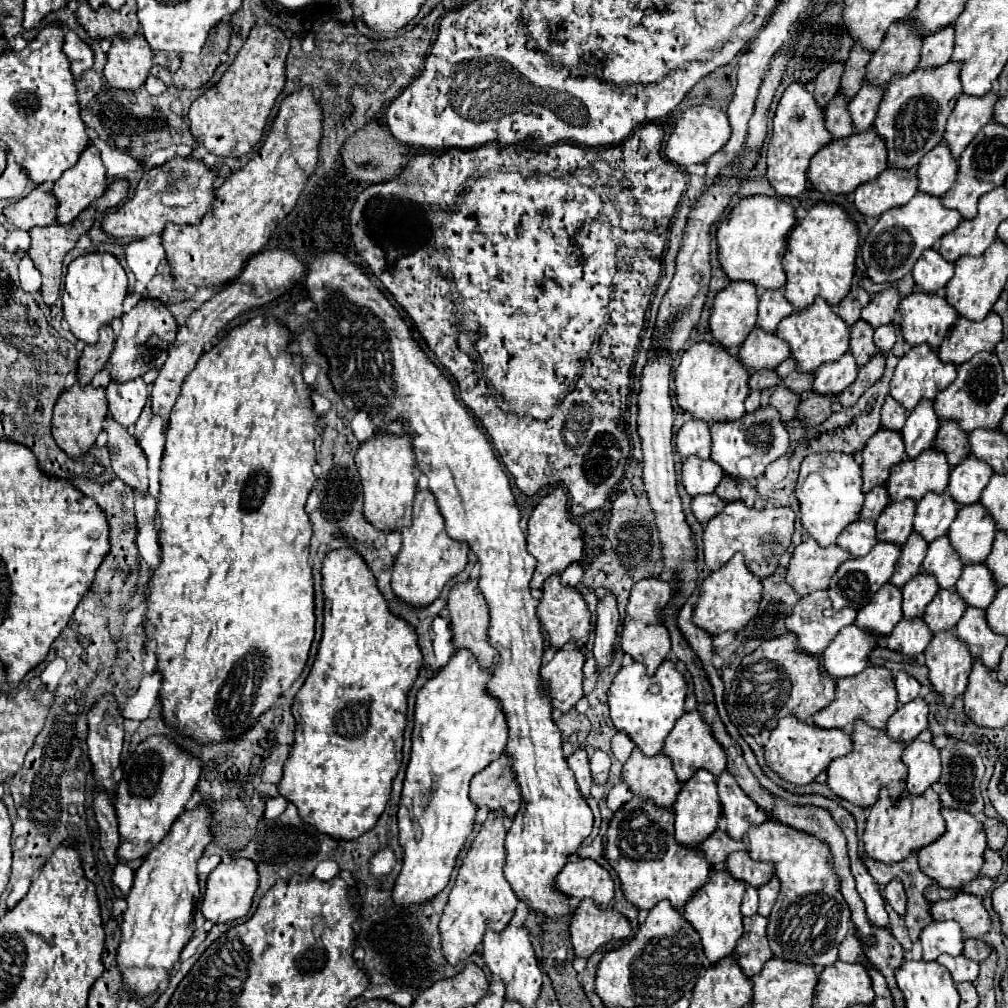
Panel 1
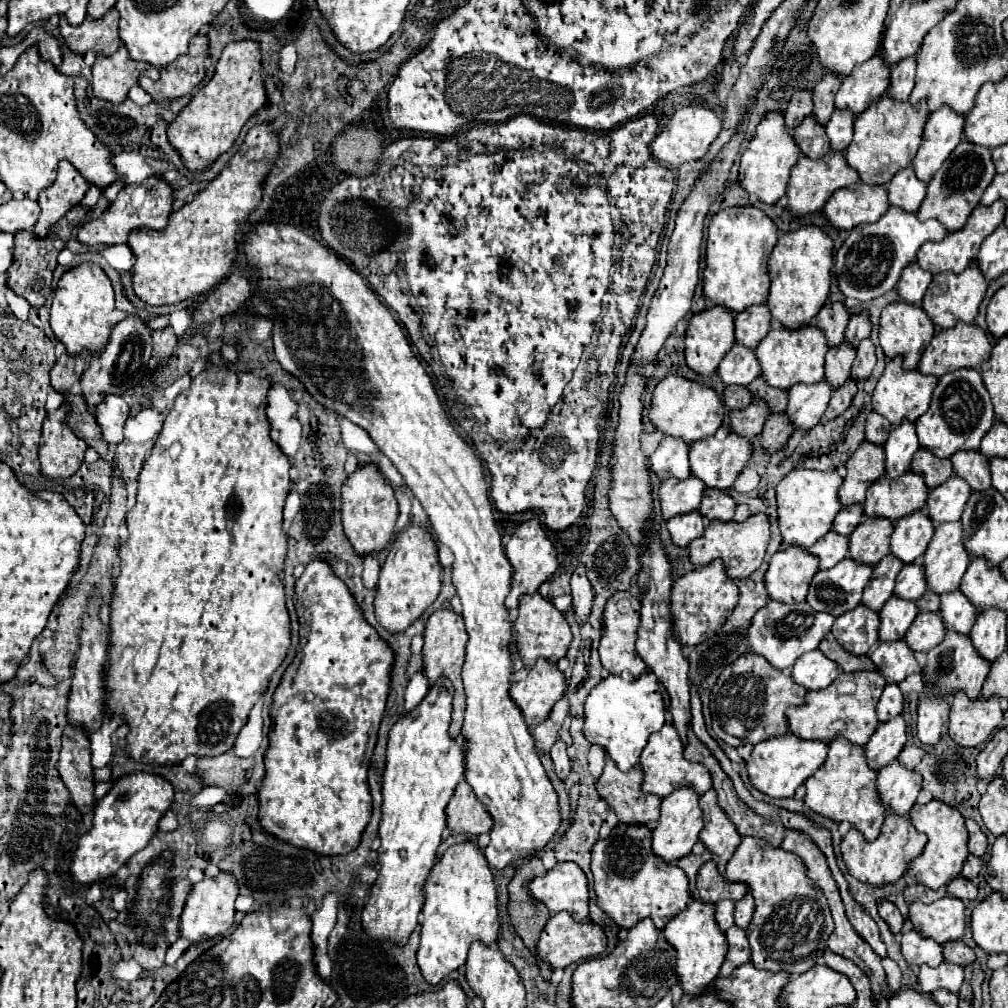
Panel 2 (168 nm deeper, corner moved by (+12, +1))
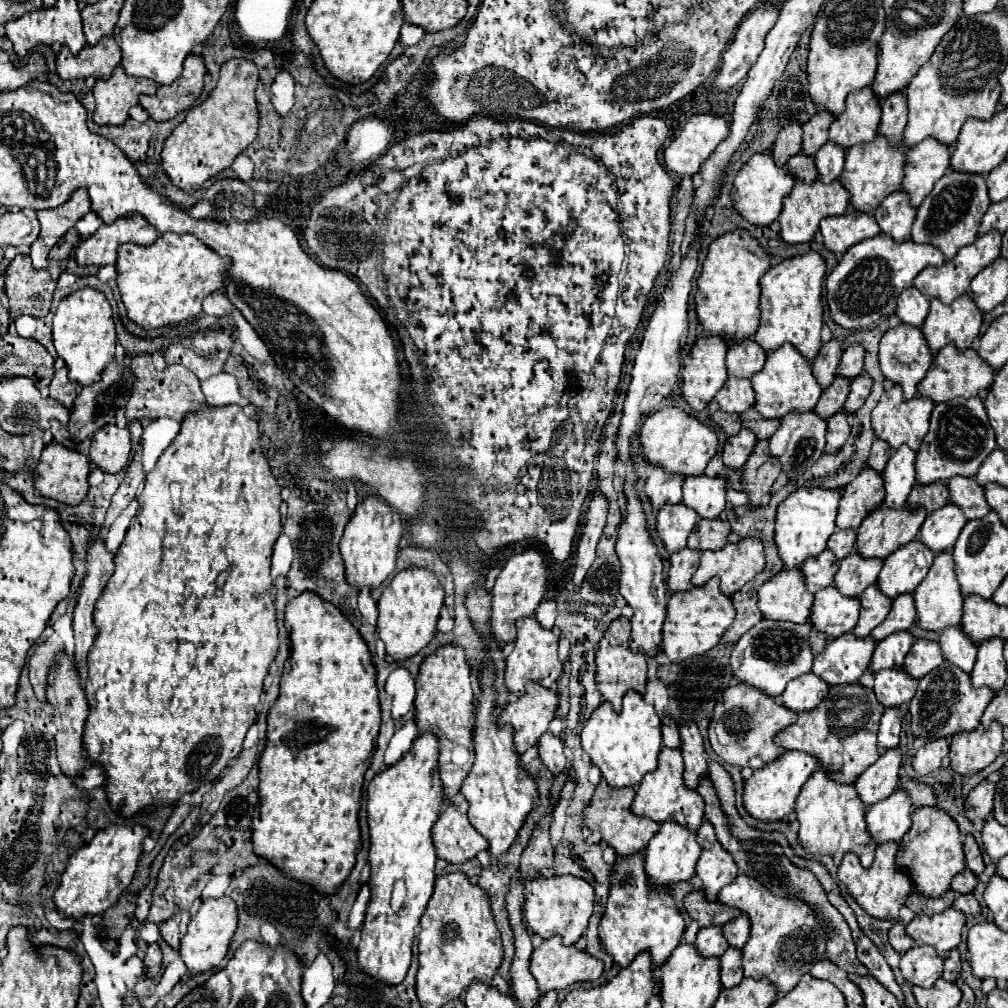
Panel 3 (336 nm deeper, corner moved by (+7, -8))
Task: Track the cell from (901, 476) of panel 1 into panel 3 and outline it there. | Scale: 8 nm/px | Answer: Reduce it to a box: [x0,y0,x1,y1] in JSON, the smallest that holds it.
[856,505,926,557]

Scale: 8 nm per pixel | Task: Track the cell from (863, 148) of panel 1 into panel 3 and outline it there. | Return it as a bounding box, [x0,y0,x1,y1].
[780,179,848,245]

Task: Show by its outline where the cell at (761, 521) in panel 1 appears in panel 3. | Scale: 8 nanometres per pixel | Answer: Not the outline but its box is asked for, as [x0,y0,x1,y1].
[692,537,766,595]

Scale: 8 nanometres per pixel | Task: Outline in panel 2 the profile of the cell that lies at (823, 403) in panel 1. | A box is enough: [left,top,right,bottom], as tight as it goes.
[759,414,791,454]

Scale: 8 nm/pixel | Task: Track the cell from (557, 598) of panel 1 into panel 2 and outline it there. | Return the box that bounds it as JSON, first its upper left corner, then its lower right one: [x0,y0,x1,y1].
[515,594,571,670]

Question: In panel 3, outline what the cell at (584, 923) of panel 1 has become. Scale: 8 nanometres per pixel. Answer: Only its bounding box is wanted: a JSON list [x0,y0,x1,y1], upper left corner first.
[530,937,604,993]

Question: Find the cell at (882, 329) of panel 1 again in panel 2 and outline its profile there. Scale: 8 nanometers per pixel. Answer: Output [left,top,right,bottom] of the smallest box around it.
[851,338,875,382]

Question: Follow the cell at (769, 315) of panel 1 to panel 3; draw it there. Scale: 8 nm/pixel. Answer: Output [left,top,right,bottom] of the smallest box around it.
[726,337,766,377]

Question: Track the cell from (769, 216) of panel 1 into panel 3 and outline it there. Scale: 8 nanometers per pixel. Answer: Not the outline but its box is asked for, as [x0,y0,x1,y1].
[696,229,772,343]

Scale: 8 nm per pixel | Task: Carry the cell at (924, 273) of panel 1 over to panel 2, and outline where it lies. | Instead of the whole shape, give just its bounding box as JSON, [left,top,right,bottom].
[897,262,931,306]

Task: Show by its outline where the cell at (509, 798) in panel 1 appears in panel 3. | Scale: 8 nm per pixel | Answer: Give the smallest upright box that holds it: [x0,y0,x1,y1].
[434,801,488,863]

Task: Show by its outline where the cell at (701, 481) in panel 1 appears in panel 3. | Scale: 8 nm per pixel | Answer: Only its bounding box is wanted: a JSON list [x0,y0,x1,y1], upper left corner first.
[656,503,700,553]

